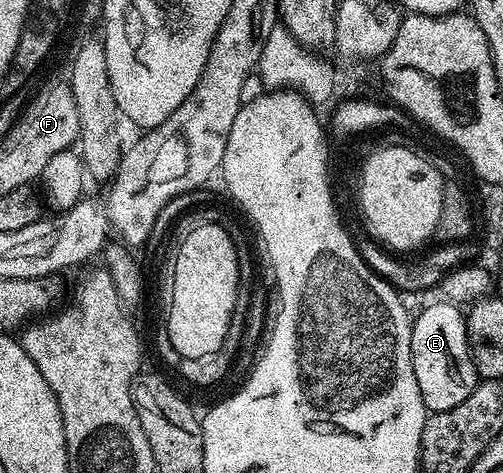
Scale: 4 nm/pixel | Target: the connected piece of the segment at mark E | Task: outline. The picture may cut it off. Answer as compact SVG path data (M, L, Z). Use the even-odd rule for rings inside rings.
M437 301L436 305L425 306L411 323L413 375L417 375L417 387L421 387L428 414L449 411L449 407L465 403L481 380L471 358L464 310L452 301Z

